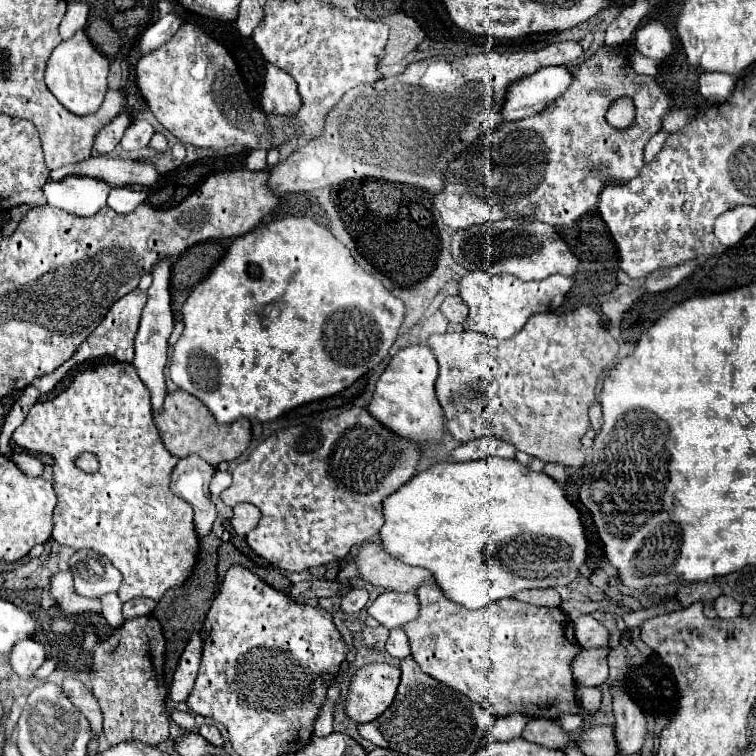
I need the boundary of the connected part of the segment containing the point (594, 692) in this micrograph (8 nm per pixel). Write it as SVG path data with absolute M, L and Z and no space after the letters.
M583 687L577 688L577 701L579 705L586 711L595 714L600 709L601 691L598 687Z

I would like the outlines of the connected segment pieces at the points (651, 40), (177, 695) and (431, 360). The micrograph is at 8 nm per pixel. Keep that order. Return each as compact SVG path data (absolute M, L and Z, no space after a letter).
M651 21L637 29L635 49L643 57L649 57L653 61L663 61L673 51L673 37L661 21Z
M193 635L181 655L179 667L177 667L173 683L171 683L171 701L179 703L179 701L189 699L189 695L193 691L195 677L197 677L199 661L201 661L201 637Z
M411 345L389 361L385 373L379 377L375 395L367 411L395 435L427 447L431 443L441 443L445 435L445 413L435 395L435 381L439 375L439 365L435 355L427 345Z

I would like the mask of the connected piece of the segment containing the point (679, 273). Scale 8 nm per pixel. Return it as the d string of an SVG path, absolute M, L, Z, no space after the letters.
M691 259L691 261L685 261L685 263L679 263L675 267L663 267L663 269L657 269L653 271L647 279L645 279L645 289L647 293L661 293L661 291L667 291L667 289L673 289L677 287L683 279L687 279L697 267L697 261Z

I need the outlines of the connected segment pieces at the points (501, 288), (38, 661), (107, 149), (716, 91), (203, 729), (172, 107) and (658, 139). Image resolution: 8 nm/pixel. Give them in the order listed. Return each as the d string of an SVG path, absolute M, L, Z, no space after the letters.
M471 271L459 283L459 295L469 307L467 327L473 331L487 333L497 339L509 339L515 335L533 313L555 311L569 289L573 287L573 277L551 275L543 281L521 281L513 275L489 275L485 271Z
M23 639L21 643L17 643L17 647L13 647L9 659L11 659L13 671L21 679L33 679L35 671L47 661L47 651L45 651L45 645L33 639Z
M119 113L111 123L107 123L107 125L99 131L93 147L95 147L99 153L111 153L111 151L115 149L115 145L121 141L121 137L123 137L125 129L129 127L129 123L131 123L129 115L127 115L127 113Z
M703 73L699 79L699 91L705 99L715 97L719 103L731 97L735 89L735 79L725 73Z
M201 725L199 735L203 735L211 745L223 745L223 737L221 737L219 729L213 725Z
M185 23L173 35L171 41L151 51L149 55L143 55L137 63L137 85L147 105L155 113L157 121L183 143L191 143L195 147L211 147L211 149L223 149L229 145L243 145L253 149L265 143L263 111L251 103L245 91L245 83L229 51L223 47L223 43L211 37L203 27Z
M661 129L657 135L651 137L651 141L649 141L647 147L645 147L645 161L647 161L647 163L649 163L649 161L655 157L655 153L663 147L663 143L667 141L667 137L669 137L669 131L663 131L663 129Z

